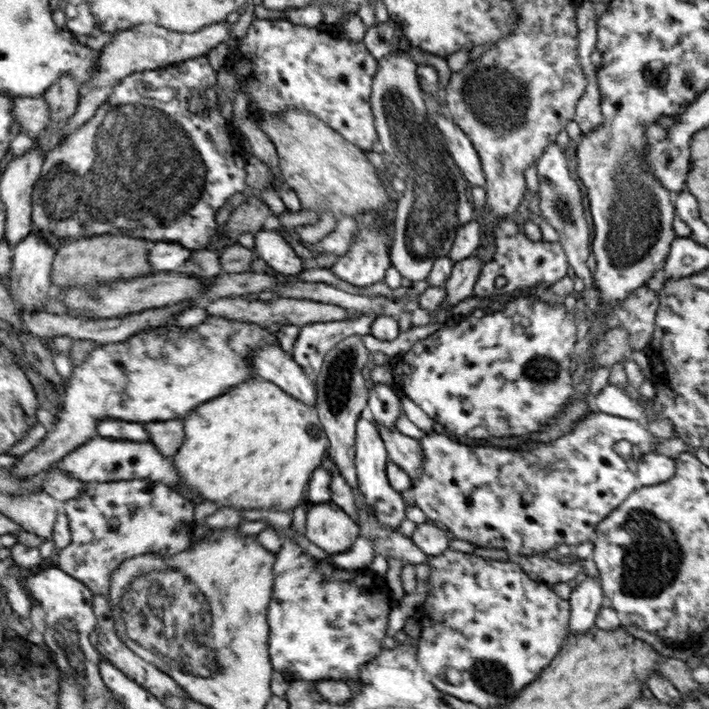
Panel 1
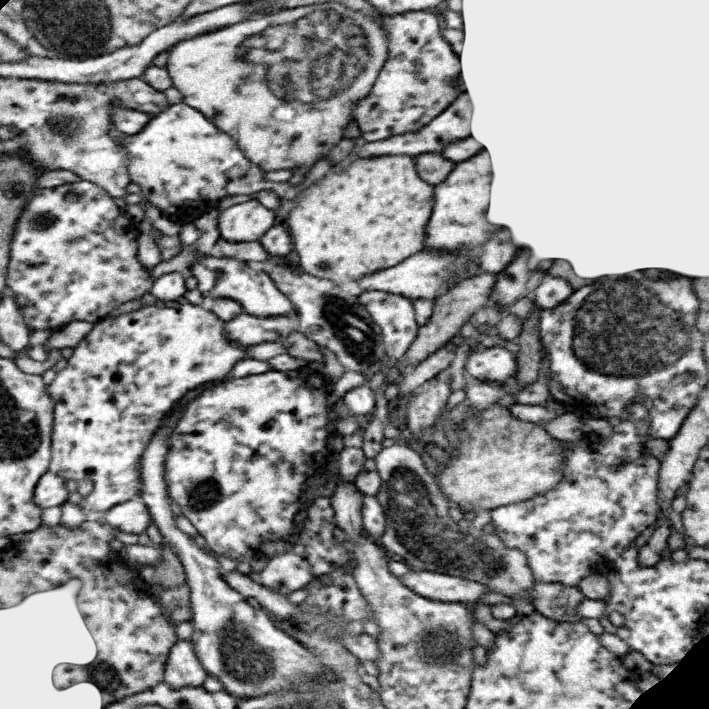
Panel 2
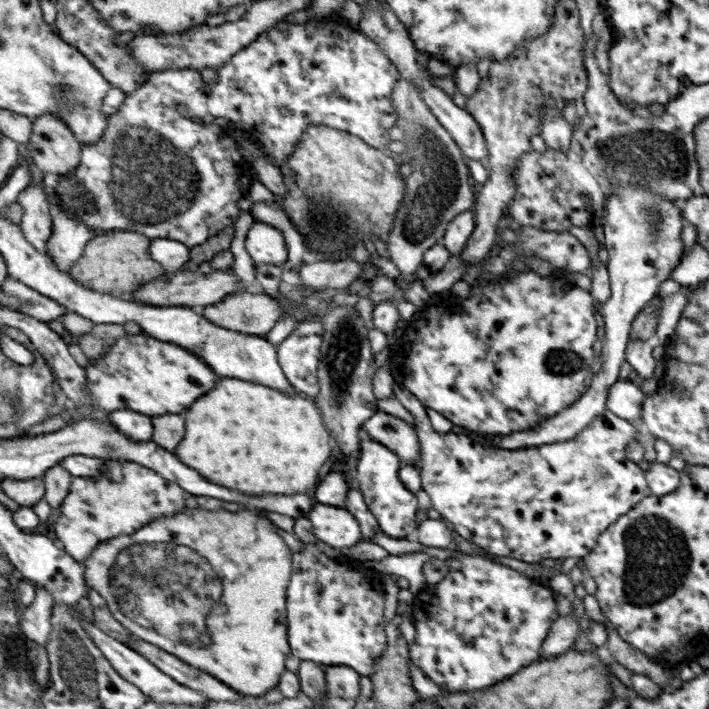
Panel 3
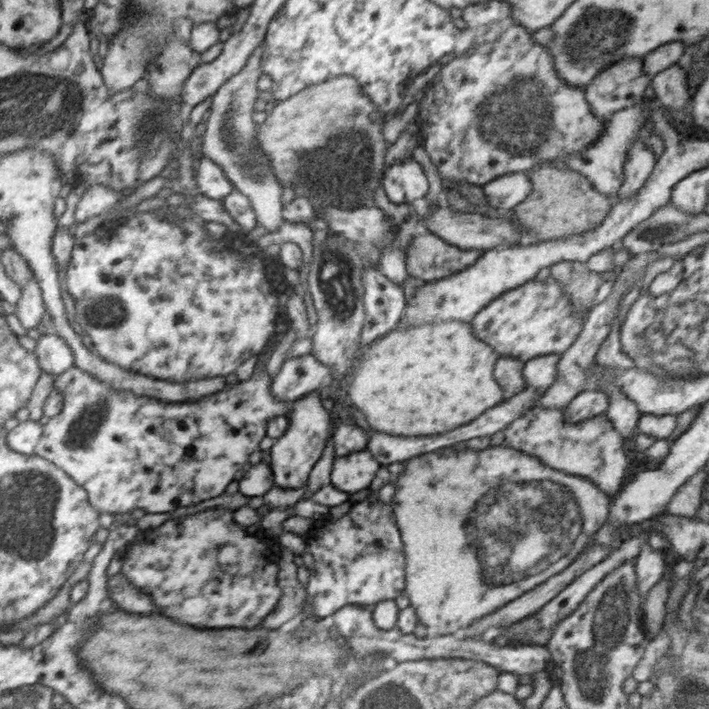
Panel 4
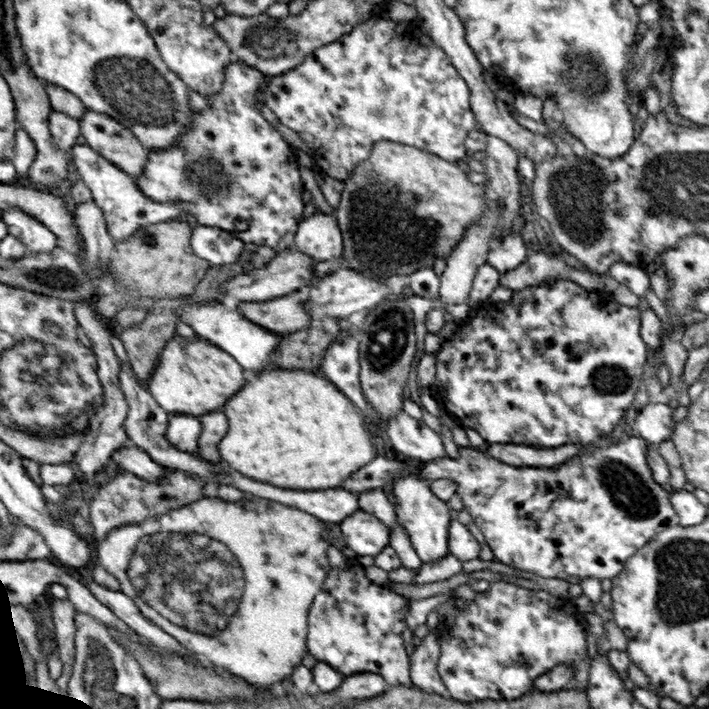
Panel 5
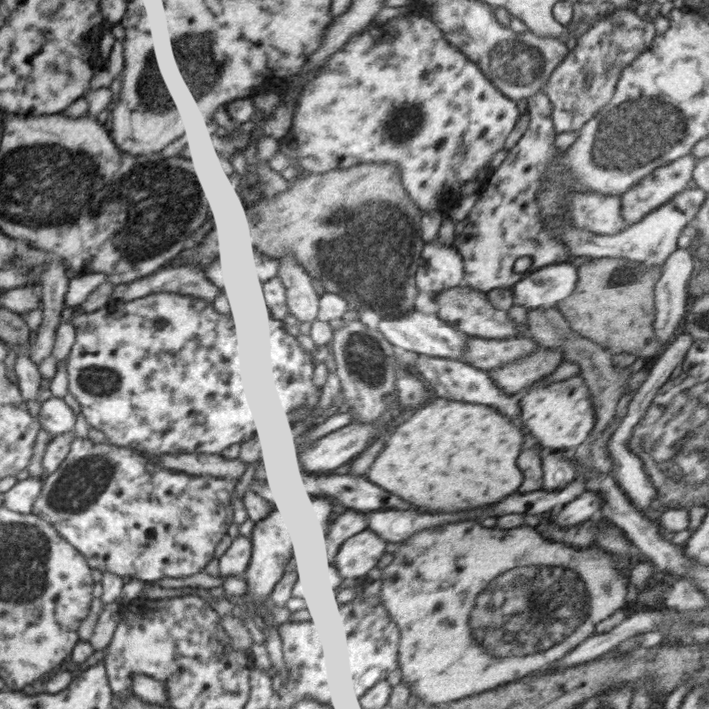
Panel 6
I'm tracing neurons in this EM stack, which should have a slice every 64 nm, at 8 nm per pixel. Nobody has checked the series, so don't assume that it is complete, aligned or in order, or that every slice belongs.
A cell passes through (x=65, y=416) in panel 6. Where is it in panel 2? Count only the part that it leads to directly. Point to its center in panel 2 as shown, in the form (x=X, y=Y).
(x=132, y=516)

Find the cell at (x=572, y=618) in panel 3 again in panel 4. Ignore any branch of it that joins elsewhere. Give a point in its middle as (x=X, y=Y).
(x=127, y=600)

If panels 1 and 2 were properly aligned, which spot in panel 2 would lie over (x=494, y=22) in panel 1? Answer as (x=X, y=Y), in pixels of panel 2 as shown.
(x=493, y=697)

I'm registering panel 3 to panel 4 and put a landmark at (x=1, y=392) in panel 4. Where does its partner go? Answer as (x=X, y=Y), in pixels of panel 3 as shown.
(x=679, y=433)

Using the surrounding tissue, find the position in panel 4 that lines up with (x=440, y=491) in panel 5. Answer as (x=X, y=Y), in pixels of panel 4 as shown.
(x=280, y=428)

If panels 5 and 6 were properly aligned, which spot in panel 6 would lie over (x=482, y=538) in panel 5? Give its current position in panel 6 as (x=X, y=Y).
(x=216, y=553)

